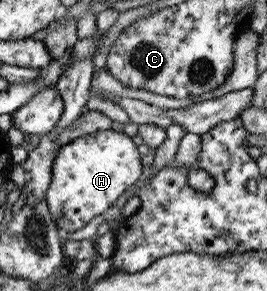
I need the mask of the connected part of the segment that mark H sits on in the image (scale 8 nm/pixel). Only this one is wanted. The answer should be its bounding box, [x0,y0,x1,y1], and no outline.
[44,129,140,241]

